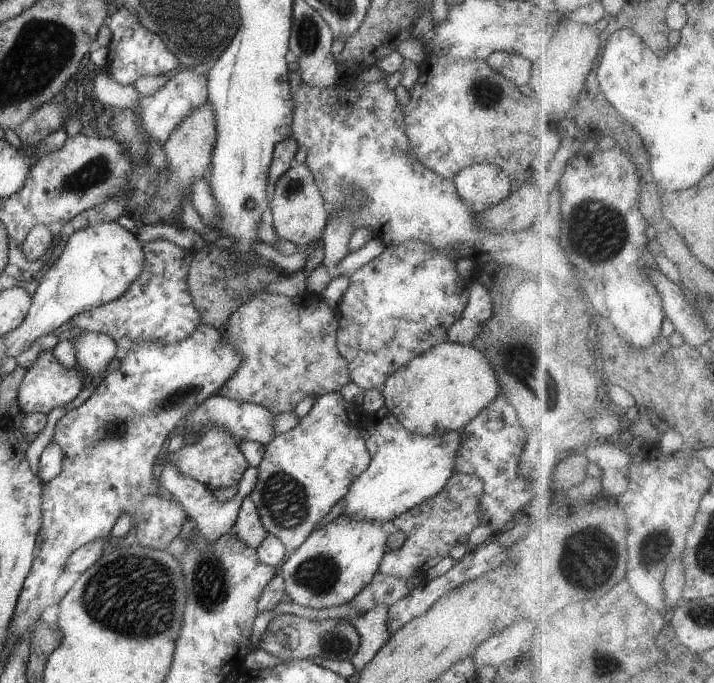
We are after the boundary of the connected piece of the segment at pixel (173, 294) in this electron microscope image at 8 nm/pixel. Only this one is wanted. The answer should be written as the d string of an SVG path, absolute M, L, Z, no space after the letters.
M164 239L152 240L142 245L145 265L142 274L130 288L115 301L72 317L68 326L105 334L114 340L119 350L127 352L135 345L144 343L161 342L173 345L186 340L202 324L202 315L194 304L187 283L189 266L195 251L177 247Z

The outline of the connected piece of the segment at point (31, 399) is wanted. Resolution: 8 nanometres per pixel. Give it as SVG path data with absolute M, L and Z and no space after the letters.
M52 351L41 352L20 381L15 402L24 414L42 413L47 416L54 408L63 407L72 402L83 388L80 372L75 367L64 368Z

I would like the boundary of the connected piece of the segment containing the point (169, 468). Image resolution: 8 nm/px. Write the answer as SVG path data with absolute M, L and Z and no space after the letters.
M166 465L157 483L169 497L175 498L184 507L187 512L187 518L194 520L197 524L197 532L201 535L201 540L211 545L233 528L241 500L254 490L256 481L257 467L249 466L243 472L242 478L237 484L236 496L232 500L223 503L215 498L213 491L205 484L191 479L182 472L178 472L175 465Z

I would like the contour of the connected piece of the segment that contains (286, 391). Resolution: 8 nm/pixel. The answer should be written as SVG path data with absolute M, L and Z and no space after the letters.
M307 290L295 297L289 297L278 293L268 293L266 291L256 294L256 296L253 296L248 302L245 302L238 310L235 310L231 314L231 317L226 321L225 326L221 330L227 343L235 346L237 353L241 356L243 361L242 364L239 365L239 369L226 381L226 384L222 385L222 388L219 388L217 393L231 399L236 399L237 401L262 405L270 409L270 412L273 412L274 416L280 413L292 413L296 405L308 396L317 399L320 395L326 393L338 393L342 386L346 386L348 382L352 381L347 360L339 353L339 348L337 347L338 325L339 322L335 309L330 308L322 296Z

